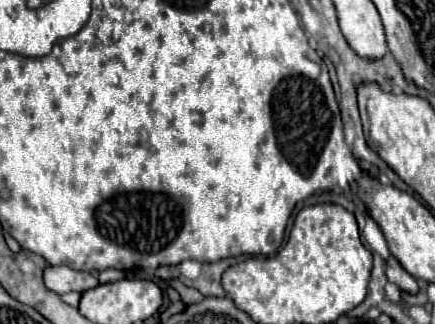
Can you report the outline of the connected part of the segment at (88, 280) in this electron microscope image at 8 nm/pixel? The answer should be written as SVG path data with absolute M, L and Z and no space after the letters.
M46 267L44 283L48 289L56 291L58 295L68 291L84 293L98 285L98 279L86 271L74 271L70 267Z

